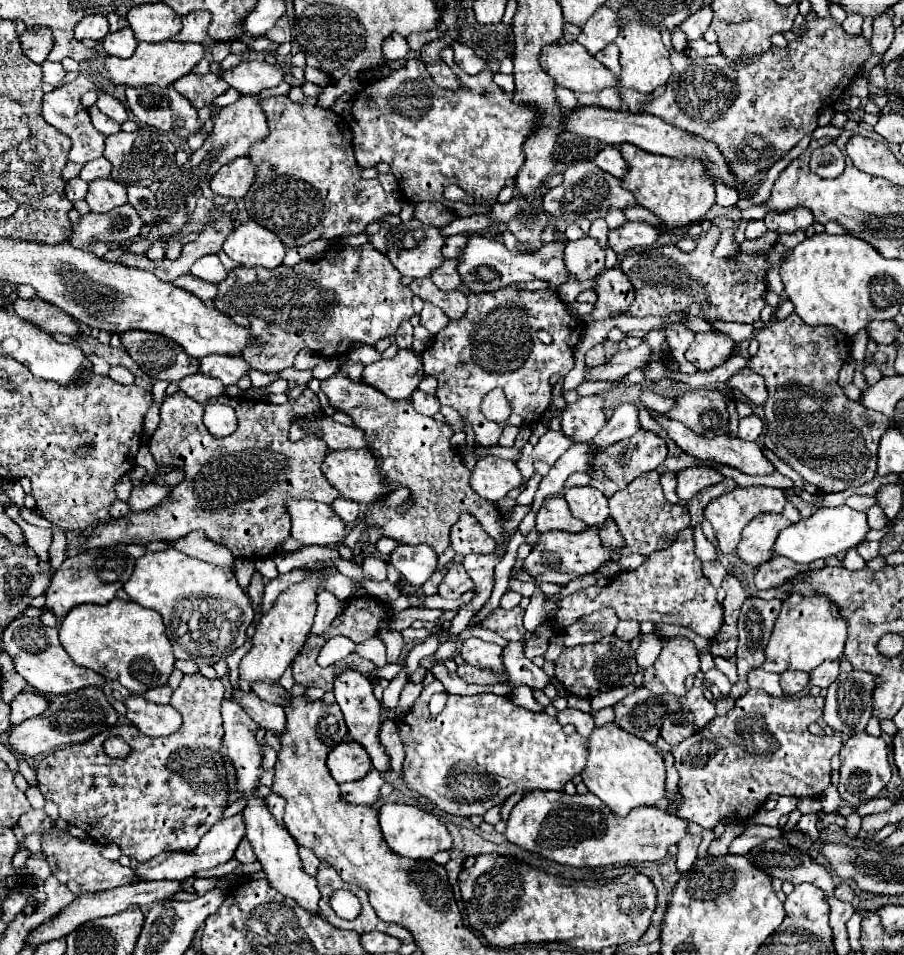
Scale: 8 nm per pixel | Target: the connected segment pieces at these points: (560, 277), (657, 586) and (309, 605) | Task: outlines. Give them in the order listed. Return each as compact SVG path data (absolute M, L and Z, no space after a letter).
M473 236L469 238L465 252L459 258L459 274L463 278L463 288L469 292L495 292L499 288L517 284L517 282L531 282L531 280L545 280L551 288L557 288L569 280L569 270L563 262L563 246L561 242L551 242L533 254L519 254L507 250L503 244L487 238Z
M685 528L673 546L653 552L643 566L631 572L617 574L609 586L597 588L589 586L571 596L559 600L559 608L555 618L551 620L551 628L555 632L565 630L583 614L601 610L601 608L615 608L619 620L637 620L637 622L665 622L665 624L679 624L687 626L699 636L711 640L723 622L723 608L717 602L717 590L701 572L701 560L693 552L693 528Z
M309 570L303 582L289 586L277 596L271 610L263 614L255 626L255 634L251 638L253 646L239 664L241 678L245 678L247 682L255 682L255 680L277 682L279 680L279 676L285 672L289 662L299 654L299 650L303 648L307 640L307 634L311 632L313 616L317 612L319 592L321 592L321 570Z

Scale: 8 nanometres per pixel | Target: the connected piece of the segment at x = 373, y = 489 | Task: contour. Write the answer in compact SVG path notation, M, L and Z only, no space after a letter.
M365 448L329 452L321 464L321 472L343 498L359 504L371 504L385 492L377 462Z

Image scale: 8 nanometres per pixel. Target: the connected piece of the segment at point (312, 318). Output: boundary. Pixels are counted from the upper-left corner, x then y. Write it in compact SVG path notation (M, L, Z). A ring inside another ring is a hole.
M331 244L331 246L333 246L333 248L329 248L319 260L301 260L301 262L295 264L295 266L277 266L277 268L273 268L273 270L251 270L251 268L239 266L239 268L231 270L231 272L229 272L229 278L217 286L219 292L217 292L217 298L213 300L213 302L215 302L215 308L217 308L219 312L229 314L229 316L231 316L231 314L247 316L247 318L249 318L249 330L251 330L251 334L255 334L257 340L261 342L261 346L249 346L249 350L245 350L245 354L243 354L245 362L249 362L249 366L253 366L255 370L259 370L259 372L281 372L281 370L293 366L295 356L297 356L303 348L309 348L309 350L313 350L313 352L317 352L317 354L321 354L321 356L325 356L325 358L331 358L331 356L337 358L337 356L347 354L347 352L351 350L349 346L355 344L355 342L365 344L365 346L375 346L379 340L393 336L395 330L399 328L399 324L405 322L405 320L409 320L409 318L413 316L413 306L411 306L413 292L409 290L409 286L403 286L403 284L401 284L401 274L399 274L398 270L391 264L389 258L387 258L385 254L375 250L371 244L363 244L363 246L355 248L355 250L353 250L353 246L347 246L347 244Z

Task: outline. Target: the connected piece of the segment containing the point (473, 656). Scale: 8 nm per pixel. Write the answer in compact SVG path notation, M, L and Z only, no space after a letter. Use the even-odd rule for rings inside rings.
M469 638L463 646L461 646L461 656L467 664L473 664L473 666L489 666L489 668L495 668L495 670L501 670L503 668L503 662L501 662L501 646L497 644L489 644L489 642L483 642L479 638Z

